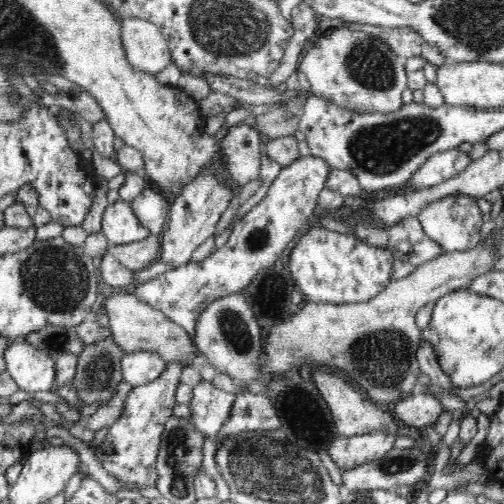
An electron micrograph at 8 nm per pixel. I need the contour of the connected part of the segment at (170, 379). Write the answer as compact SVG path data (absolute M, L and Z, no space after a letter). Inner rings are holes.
M170 361L163 373L147 385L133 387L124 398L124 410L102 444L106 459L101 461L102 467L116 479L135 488L136 491L148 486L155 486L158 482L156 460L160 450L160 441L165 428L165 422L172 416L172 408L176 404L176 388L179 385L182 369L185 366L180 361Z

